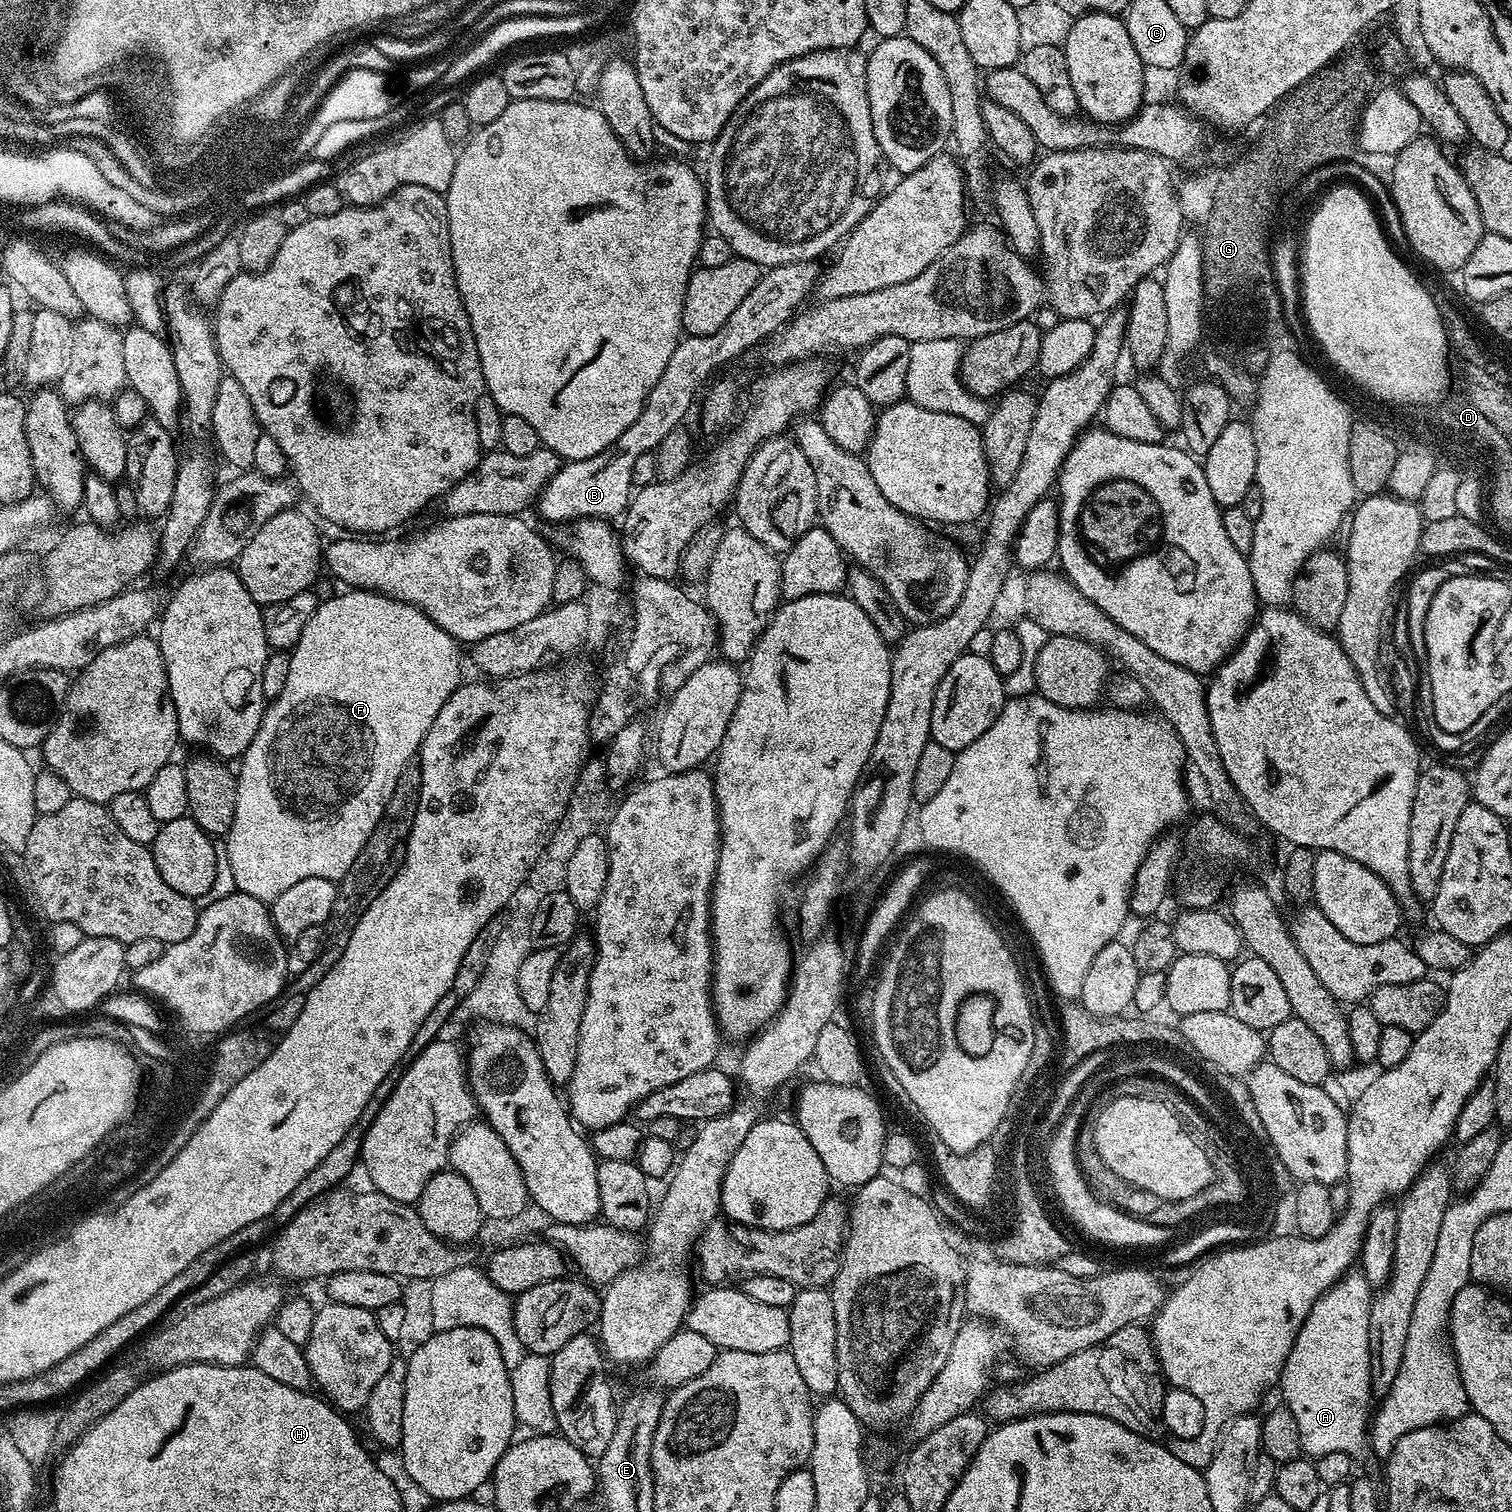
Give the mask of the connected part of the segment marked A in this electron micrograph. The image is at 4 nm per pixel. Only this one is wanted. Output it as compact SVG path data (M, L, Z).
M1359 1270L1349 1271L1312 1307L1308 1319L1296 1335L1296 1341L1292 1343L1278 1384L1279 1387L1284 1387L1283 1403L1292 1411L1298 1422L1300 1442L1309 1457L1319 1458L1331 1452L1356 1454L1363 1444L1365 1447L1366 1429L1370 1424L1368 1395L1373 1395L1374 1392L1372 1355L1368 1352L1368 1327L1373 1295L1373 1285L1369 1284L1364 1273Z

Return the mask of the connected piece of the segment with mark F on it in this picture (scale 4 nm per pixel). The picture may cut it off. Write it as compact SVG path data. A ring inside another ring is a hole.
M344 590L341 596L321 599L317 603L310 622L306 622L306 630L302 630L295 648L291 649L290 672L282 692L265 707L258 734L254 734L254 742L250 742L250 746L238 760L240 768L236 772L234 822L226 837L226 855L234 874L237 892L245 892L250 894L250 898L271 902L278 898L278 894L282 894L282 890L294 886L294 882L302 882L302 878L326 878L337 882L343 878L346 870L354 866L358 854L362 854L366 838L374 834L374 826L378 826L378 822L384 817L390 794L394 794L394 786L406 762L419 753L424 735L430 730L434 718L438 718L438 710L442 710L446 698L450 698L450 694L454 694L454 690L460 687L460 649L458 641L436 625L421 608L384 596L380 592Z

